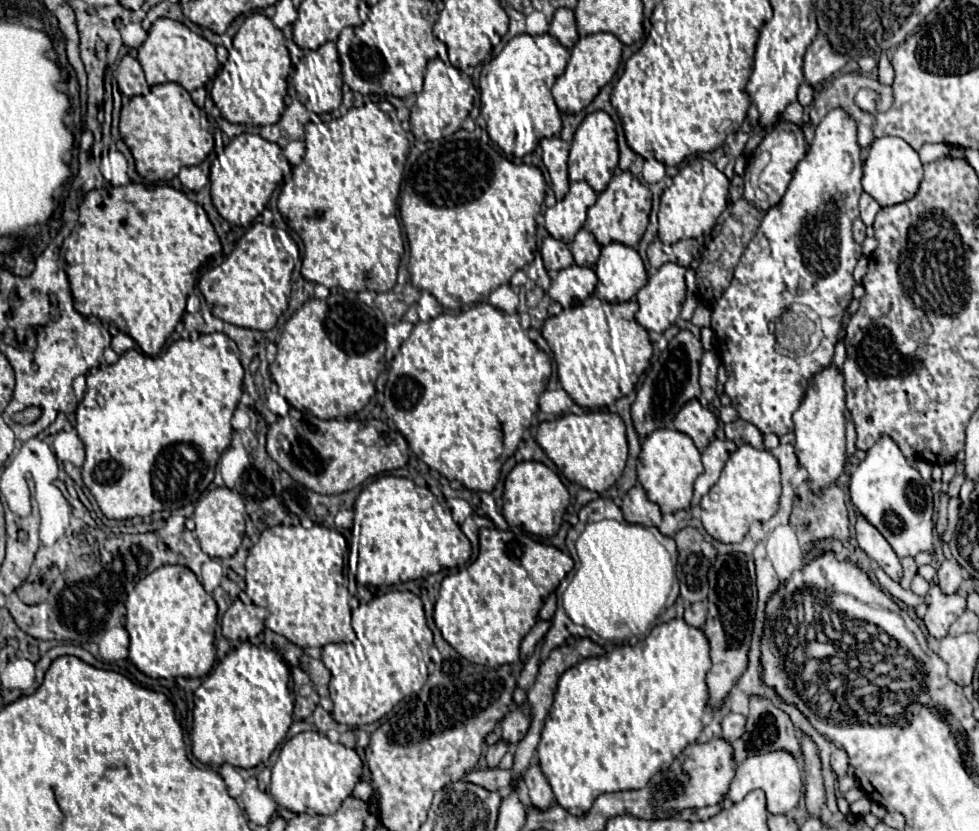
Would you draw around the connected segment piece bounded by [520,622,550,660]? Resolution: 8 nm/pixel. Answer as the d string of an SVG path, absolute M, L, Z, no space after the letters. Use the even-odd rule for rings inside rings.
M538 622L538 626L522 640L522 644L520 644L520 654L524 656L524 660L526 660L526 656L532 656L536 642L546 634L548 626L550 626L550 622Z

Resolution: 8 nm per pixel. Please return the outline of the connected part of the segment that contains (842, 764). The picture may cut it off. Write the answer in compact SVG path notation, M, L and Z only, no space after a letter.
M834 750L832 752L832 770L838 774L838 778L846 776L846 770L848 770L848 754L844 750Z

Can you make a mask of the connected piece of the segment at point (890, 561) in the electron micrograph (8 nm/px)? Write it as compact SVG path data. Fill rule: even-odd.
M858 514L858 522L856 522L856 538L860 548L878 562L878 566L896 582L902 580L902 564L900 558L896 556L896 552L892 550L892 546L886 542L886 538L872 526L866 522L866 518L862 518Z

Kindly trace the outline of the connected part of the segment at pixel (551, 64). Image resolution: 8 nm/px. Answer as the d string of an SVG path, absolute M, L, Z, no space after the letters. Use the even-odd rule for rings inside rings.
M550 34L514 36L504 50L484 64L480 74L480 116L486 120L490 138L504 150L506 158L530 154L542 138L560 136L560 110L550 94L554 80L564 72L570 52Z

